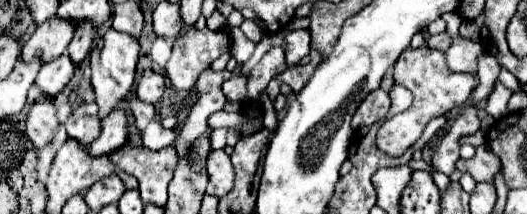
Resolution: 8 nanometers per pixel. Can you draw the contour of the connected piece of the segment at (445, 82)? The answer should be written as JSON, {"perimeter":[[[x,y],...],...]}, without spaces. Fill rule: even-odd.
{"perimeter":[[[409,47],[409,49],[405,49],[401,53],[399,61],[395,63],[393,81],[397,85],[407,87],[413,93],[413,105],[407,111],[387,119],[377,133],[377,147],[391,157],[401,157],[409,147],[413,147],[431,119],[435,119],[439,115],[445,115],[455,107],[463,107],[467,103],[471,91],[477,85],[475,75],[449,71],[447,63],[445,63],[445,53],[429,49],[429,47],[419,47],[419,49]]]}

